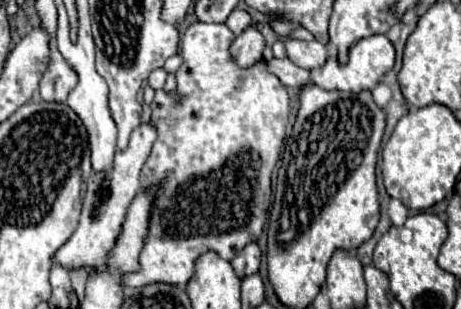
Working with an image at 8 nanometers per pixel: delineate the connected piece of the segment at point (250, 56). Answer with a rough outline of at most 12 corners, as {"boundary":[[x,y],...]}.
{"boundary":[[250,24],[236,36],[230,52],[248,68],[262,60],[262,32]]}

